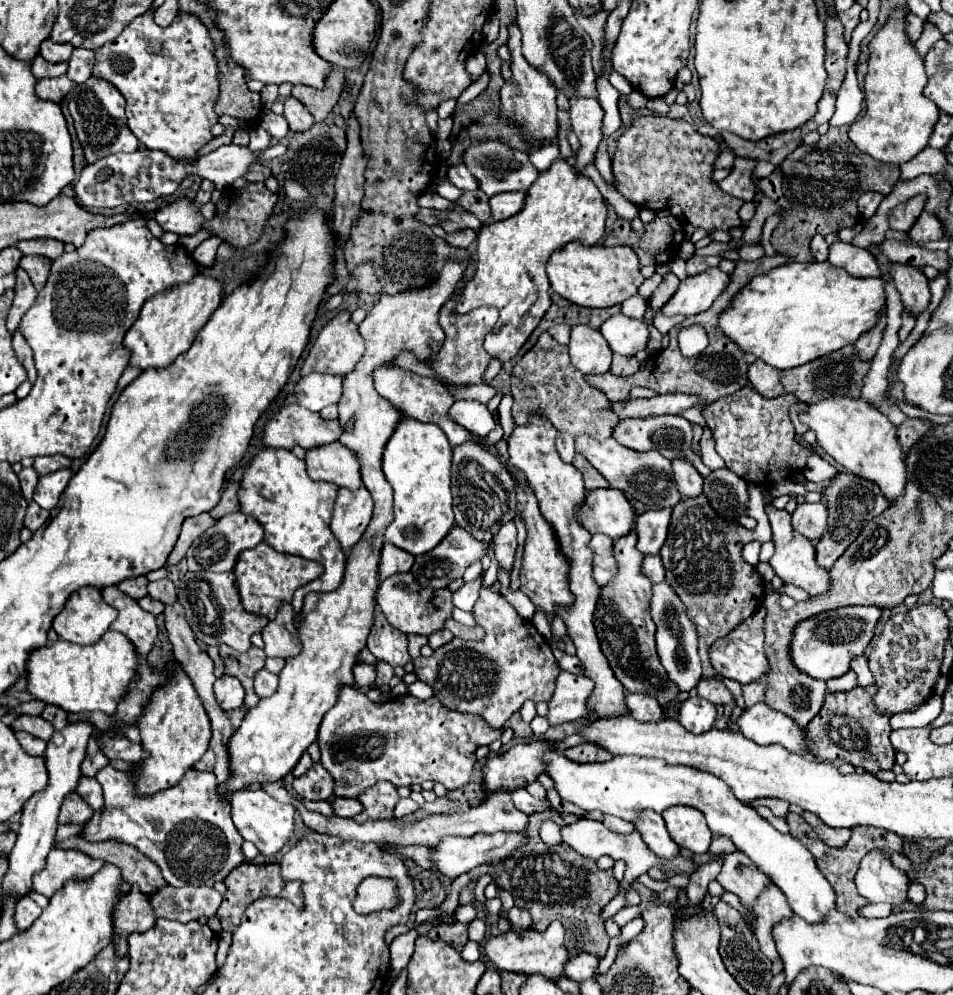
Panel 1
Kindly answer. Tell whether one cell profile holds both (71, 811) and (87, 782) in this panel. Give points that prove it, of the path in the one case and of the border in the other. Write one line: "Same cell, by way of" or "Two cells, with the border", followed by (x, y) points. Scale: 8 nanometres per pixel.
Two cells, with the border (75, 792), (78, 792), (78, 795), (82, 797), (82, 799), (86, 801), (86, 803), (89, 806), (91, 806), (91, 808), (94, 808), (96, 811)

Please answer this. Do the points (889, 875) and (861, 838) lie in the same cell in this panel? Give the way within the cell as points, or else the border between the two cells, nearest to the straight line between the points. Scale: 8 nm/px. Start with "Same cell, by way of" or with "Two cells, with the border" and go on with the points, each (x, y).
Two cells, with the border (869, 903), (865, 897), (858, 893), (858, 888), (855, 884), (856, 873), (860, 863), (871, 850), (876, 849), (883, 850), (886, 857), (891, 858)

